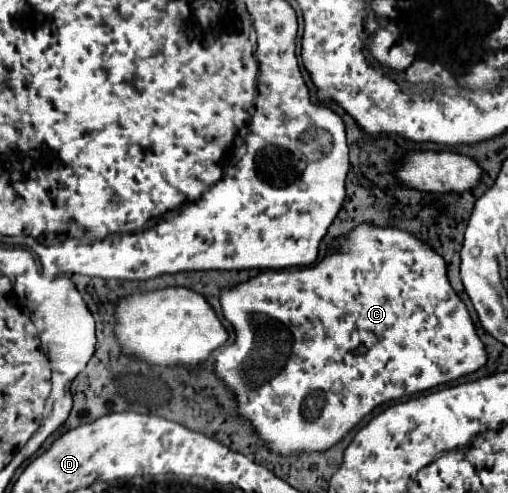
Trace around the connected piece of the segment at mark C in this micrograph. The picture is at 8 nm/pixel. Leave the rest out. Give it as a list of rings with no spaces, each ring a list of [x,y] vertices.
[[[362,223],[348,235],[334,239],[328,245],[324,259],[318,261],[316,265],[310,265],[304,269],[262,271],[260,275],[256,275],[244,283],[238,283],[232,289],[224,289],[220,293],[220,305],[222,305],[224,319],[228,323],[232,323],[232,327],[236,331],[236,339],[234,339],[234,343],[224,345],[216,353],[212,353],[212,363],[208,359],[206,367],[208,369],[212,367],[214,375],[226,385],[226,389],[230,389],[234,393],[238,417],[248,421],[252,425],[256,437],[260,441],[264,441],[266,449],[280,457],[290,457],[294,453],[328,451],[378,405],[392,401],[392,399],[400,399],[404,395],[414,395],[418,391],[432,389],[442,383],[450,383],[452,379],[478,371],[488,361],[486,347],[472,325],[470,313],[468,313],[464,301],[456,295],[456,291],[452,289],[452,285],[448,281],[446,261],[442,259],[442,255],[438,255],[426,241],[420,241],[418,237],[414,237],[406,231],[392,229],[392,227],[378,227],[372,223]]]

